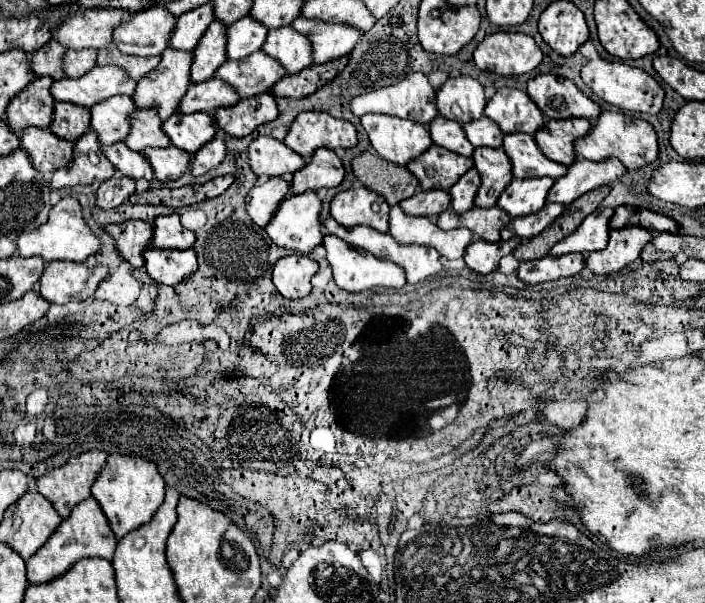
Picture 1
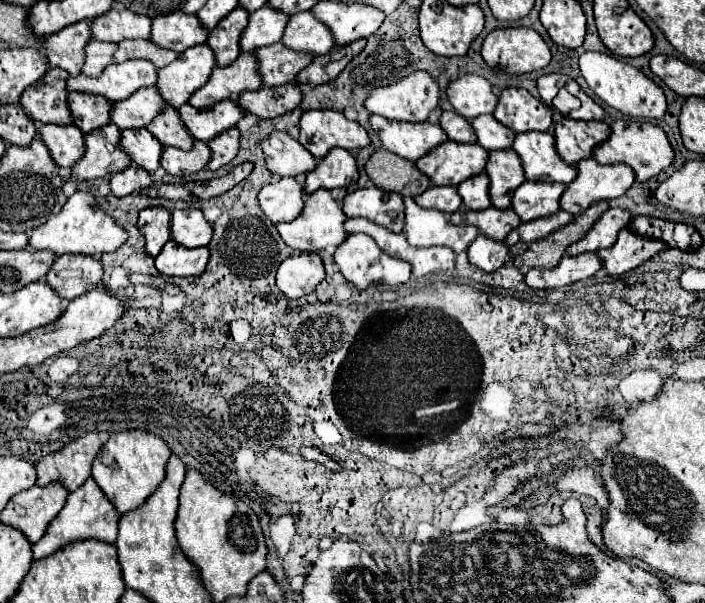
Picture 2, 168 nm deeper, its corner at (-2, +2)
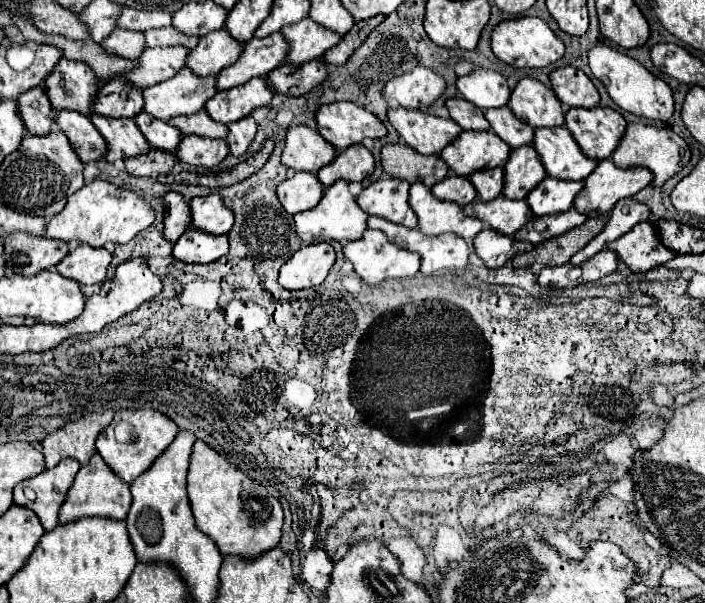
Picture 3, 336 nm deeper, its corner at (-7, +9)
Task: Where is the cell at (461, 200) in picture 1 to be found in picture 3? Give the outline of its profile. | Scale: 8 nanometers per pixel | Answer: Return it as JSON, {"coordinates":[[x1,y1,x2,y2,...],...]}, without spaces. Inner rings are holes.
{"coordinates":[[490,168,490,170,480,170,470,176,470,182,476,186,478,196,482,200,494,200,502,194,504,190,504,168]]}

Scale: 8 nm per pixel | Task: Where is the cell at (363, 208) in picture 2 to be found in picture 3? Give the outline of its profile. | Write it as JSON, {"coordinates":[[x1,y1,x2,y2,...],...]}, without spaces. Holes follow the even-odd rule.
{"coordinates":[[378,180,362,190,362,194,358,196,358,204,370,216,380,216,406,228,416,228,418,218,408,204,408,190,410,182,406,180]]}

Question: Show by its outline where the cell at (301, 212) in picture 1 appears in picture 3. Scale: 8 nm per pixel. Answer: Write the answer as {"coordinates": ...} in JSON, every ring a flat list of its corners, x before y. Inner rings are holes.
{"coordinates":[[338,180,336,184,332,184,324,192,324,198,320,200,320,204,316,208,294,216,298,236,310,236,310,238,322,238,322,240,338,240,338,242,340,240,360,240,364,230,368,228,366,220,368,220,368,214,362,212,356,198,350,194,346,180]]}

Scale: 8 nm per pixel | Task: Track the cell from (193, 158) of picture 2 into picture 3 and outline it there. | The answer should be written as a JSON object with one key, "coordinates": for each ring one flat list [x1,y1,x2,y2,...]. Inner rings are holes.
{"coordinates":[[184,136,176,156,178,160,194,166,214,168,228,156,228,144,220,138,206,138,206,136]]}

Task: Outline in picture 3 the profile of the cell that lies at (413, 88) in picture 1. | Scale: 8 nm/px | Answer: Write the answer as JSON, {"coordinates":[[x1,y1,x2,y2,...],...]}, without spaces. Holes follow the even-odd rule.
{"coordinates":[[414,68,402,76,388,80,384,96,402,108,428,108,442,96,446,82,430,68]]}

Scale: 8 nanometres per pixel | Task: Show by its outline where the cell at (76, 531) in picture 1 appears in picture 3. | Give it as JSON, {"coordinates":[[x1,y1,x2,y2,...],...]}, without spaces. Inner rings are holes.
{"coordinates":[[96,452,86,466,82,466,76,474,76,480,72,488,68,490,66,502,60,508,60,522,72,522,86,516,104,516,114,520,124,520,132,504,130,484,126,484,122,478,118,478,108,464,102,460,102,456]]}

